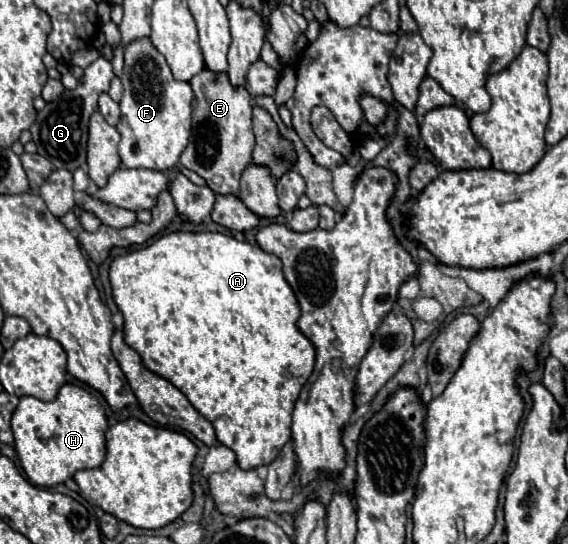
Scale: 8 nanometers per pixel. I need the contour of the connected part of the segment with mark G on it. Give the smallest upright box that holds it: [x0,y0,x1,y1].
[31,57,113,171]

